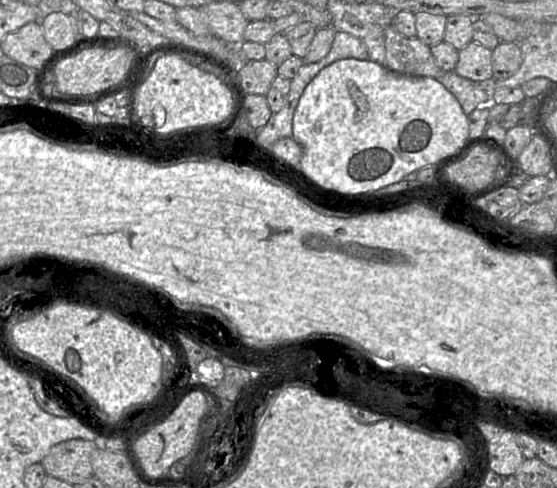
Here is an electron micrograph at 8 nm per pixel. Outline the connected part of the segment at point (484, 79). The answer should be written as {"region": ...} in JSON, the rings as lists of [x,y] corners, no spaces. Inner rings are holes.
{"region":[[[471,41],[458,51],[455,73],[479,84],[490,83],[493,79],[492,50]]]}

